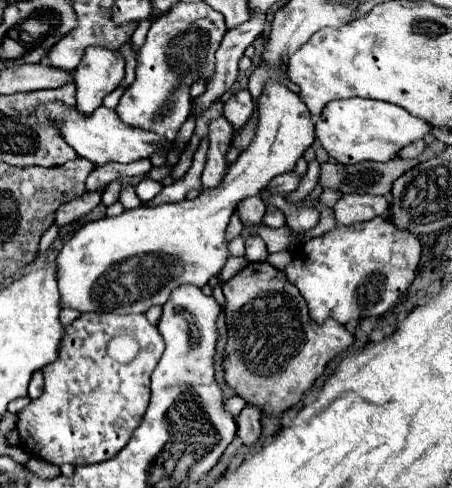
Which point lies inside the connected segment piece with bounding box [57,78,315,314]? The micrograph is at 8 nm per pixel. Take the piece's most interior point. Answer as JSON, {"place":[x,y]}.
{"place":[126,264]}

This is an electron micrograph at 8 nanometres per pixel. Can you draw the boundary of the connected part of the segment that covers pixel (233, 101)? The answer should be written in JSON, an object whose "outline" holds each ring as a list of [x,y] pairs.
{"outline":[[[239,90],[223,106],[223,116],[231,122],[231,126],[235,128],[235,134],[247,124],[251,114],[253,114],[253,98],[249,90]]]}

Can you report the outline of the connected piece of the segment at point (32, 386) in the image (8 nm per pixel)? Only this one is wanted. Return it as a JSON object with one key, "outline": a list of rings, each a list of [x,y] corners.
{"outline":[[[35,372],[29,382],[29,398],[37,398],[43,392],[43,374]]]}

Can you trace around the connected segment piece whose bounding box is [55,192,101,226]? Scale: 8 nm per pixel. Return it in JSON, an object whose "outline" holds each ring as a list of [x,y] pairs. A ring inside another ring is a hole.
{"outline":[[[89,192],[83,194],[81,198],[75,198],[67,204],[63,204],[57,212],[55,212],[55,224],[57,226],[67,226],[71,222],[77,222],[81,216],[89,214],[97,204],[101,202],[101,192]]]}

